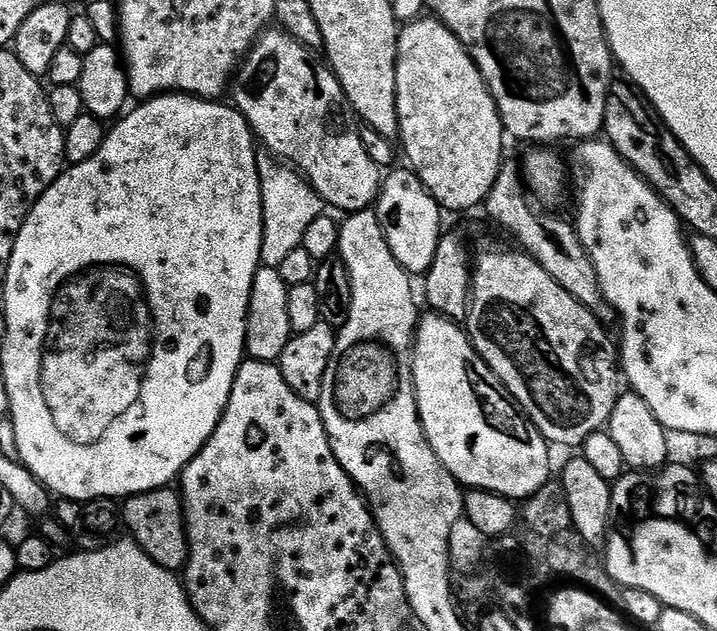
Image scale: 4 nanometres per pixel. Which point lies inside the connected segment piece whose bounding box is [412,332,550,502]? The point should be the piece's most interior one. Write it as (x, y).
(473, 434)

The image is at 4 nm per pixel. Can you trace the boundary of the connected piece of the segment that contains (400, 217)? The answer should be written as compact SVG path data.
M392 176L383 181L382 191L374 204L377 220L384 231L386 246L402 269L409 274L427 273L434 262L434 254L440 245L442 209L435 198L425 191L419 180L404 176Z

